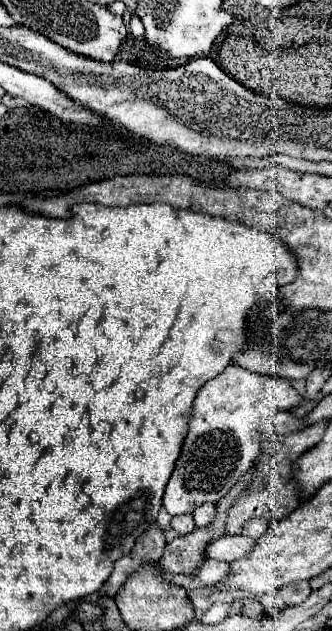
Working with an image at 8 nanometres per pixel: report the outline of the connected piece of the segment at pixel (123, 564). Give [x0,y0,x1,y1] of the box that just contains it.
[102,523,166,597]

